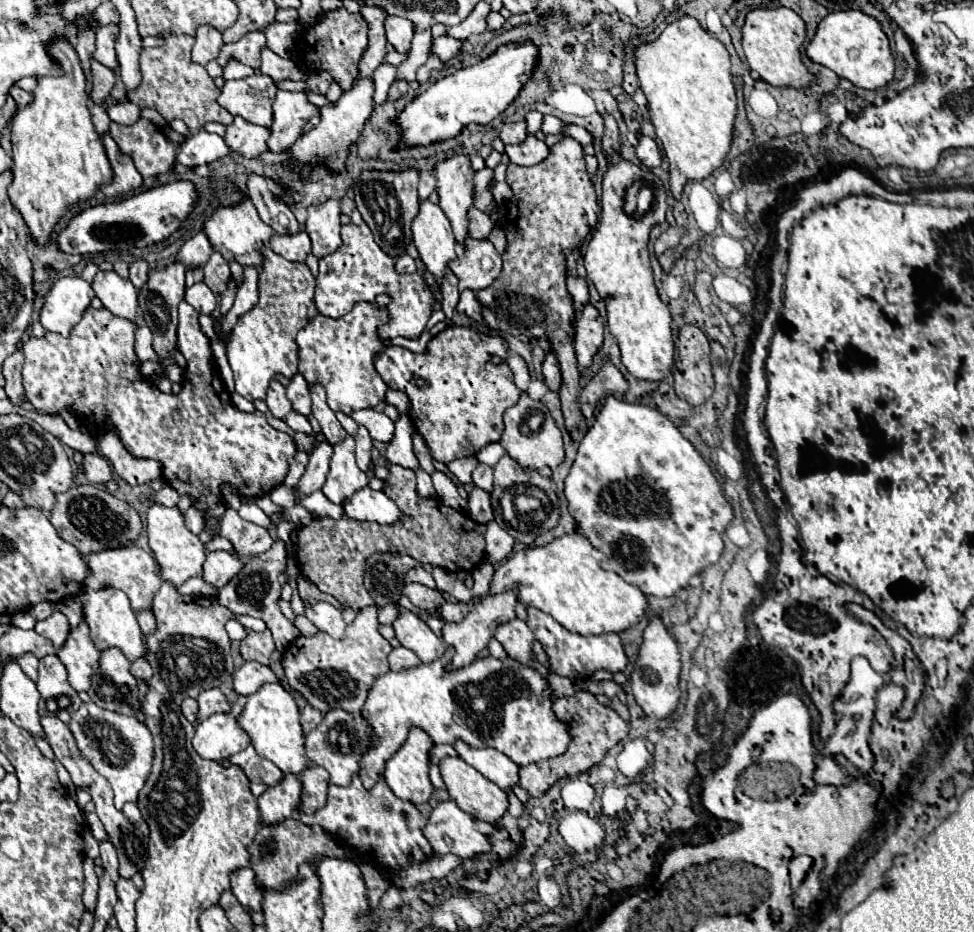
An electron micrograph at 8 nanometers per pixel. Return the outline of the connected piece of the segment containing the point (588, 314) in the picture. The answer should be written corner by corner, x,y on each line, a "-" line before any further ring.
586,303
582,315
576,321
576,335
574,335
576,359
582,367
590,367
592,357
602,347
602,335
604,325
600,321
600,313
592,303

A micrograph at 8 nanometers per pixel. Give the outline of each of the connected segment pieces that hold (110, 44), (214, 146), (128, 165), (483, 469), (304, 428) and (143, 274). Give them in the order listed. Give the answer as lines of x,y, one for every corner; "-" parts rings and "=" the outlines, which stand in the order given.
108,23
102,27
96,27
96,51
94,51
94,59
100,61
102,65
114,69
118,65
116,59
116,35
118,35
118,25
116,23
=
198,131
196,135
190,135
180,149
176,151
176,163
186,165
186,167
196,167
196,165
208,165
224,155
228,155
228,147
222,137
206,131
=
110,135
104,137
104,149
106,149
108,161
110,161
112,171
114,171
114,179
112,179
112,183
102,185
100,191
106,197
118,197
118,195
126,195
126,193
138,189
142,185
140,173
136,171
132,159
128,155
120,153
120,149
116,147
116,143
112,141
=
478,463
478,467
472,473
474,485
482,487
484,491
492,491
492,467
486,463
=
290,411
284,421
286,421
286,425
288,425
290,429
294,429
294,431
298,431
298,433
304,433
304,435
312,435
310,421
308,421
304,415
300,415
300,413
296,413
296,411
=
146,261
130,263
130,281
136,287
142,287
146,283
146,279
148,279
148,269
150,269
150,265

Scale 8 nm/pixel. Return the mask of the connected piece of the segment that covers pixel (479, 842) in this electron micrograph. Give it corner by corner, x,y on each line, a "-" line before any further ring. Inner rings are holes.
440,801
430,813
424,827
424,835
436,853
446,855
448,851
460,859
470,859
478,853
488,853
490,843
486,835
474,829
472,817
456,807
452,801
-
444,837
452,839
452,847
446,847

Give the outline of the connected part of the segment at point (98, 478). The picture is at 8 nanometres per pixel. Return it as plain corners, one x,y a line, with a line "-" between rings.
84,455
82,463
78,465
78,473
82,473
88,483
106,483
114,477
110,463
102,455

